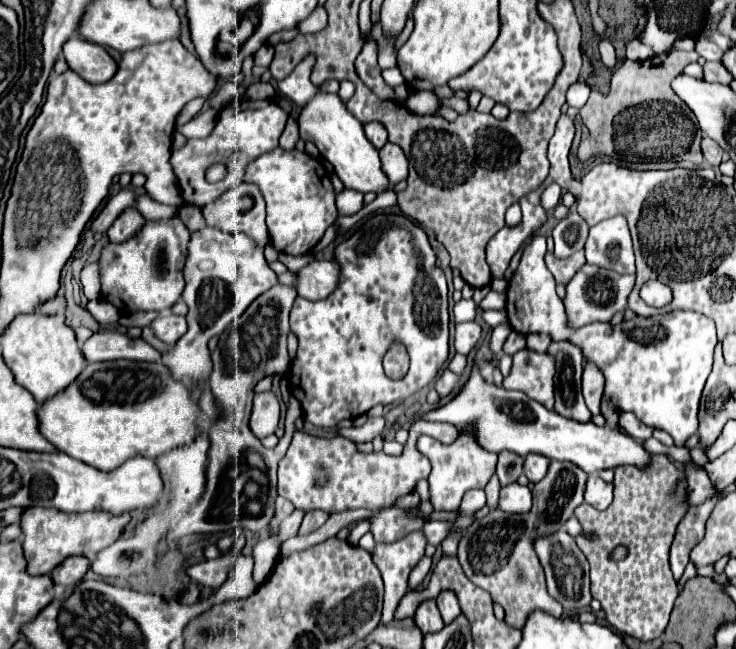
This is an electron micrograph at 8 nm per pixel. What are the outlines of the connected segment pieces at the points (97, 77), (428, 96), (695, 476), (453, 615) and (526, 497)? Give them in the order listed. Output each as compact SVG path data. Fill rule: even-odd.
M72 36L64 44L62 54L68 68L90 84L102 84L116 74L116 62L106 54L106 50L92 42L84 42L78 36Z
M416 92L406 98L406 108L414 114L432 114L440 108L440 102L434 92Z
M684 464L683 467L687 479L689 504L702 504L702 502L705 502L708 498L716 494L716 489L705 471L697 466Z
M440 594L440 598L436 598L436 602L438 602L438 610L442 614L444 624L450 624L460 616L460 606L458 606L456 598L452 598L452 594Z
M508 484L500 488L500 498L498 498L498 508L510 514L522 514L528 512L532 506L532 494L528 486L520 484Z

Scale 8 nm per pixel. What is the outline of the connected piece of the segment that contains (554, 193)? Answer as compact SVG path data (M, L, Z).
M550 184L546 186L546 190L542 192L542 208L546 210L554 210L558 206L562 196L562 189L558 184Z

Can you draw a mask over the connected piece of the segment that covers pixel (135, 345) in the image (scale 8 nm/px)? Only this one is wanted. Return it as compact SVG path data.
M96 332L82 344L82 356L86 362L104 360L136 360L136 362L158 362L160 352L154 350L146 340L132 340L120 332Z

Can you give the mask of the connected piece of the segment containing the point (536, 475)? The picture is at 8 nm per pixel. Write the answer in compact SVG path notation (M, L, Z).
M528 454L526 456L526 462L524 462L524 474L526 474L526 478L530 480L530 482L540 482L544 476L546 476L546 472L548 472L548 466L550 466L550 458L546 458L546 456L542 456L542 454Z

